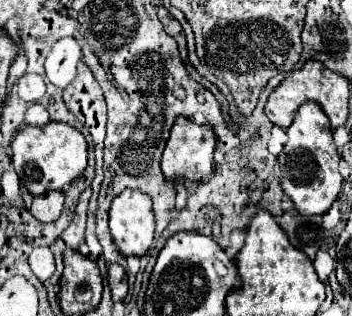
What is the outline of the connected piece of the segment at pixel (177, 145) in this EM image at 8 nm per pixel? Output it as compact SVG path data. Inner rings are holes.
M178 117L174 121L170 139L166 143L164 155L162 155L162 171L168 181L174 179L188 179L188 181L206 181L212 175L214 169L214 153L216 147L216 133L210 125L198 125L188 117Z

